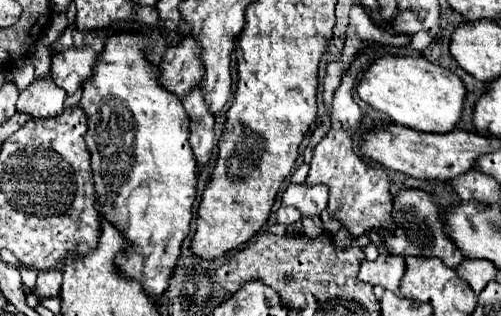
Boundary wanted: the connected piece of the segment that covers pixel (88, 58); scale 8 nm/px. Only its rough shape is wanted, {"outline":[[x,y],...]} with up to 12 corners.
{"outline":[[72,45],[52,55],[50,75],[72,95],[98,53]]}

